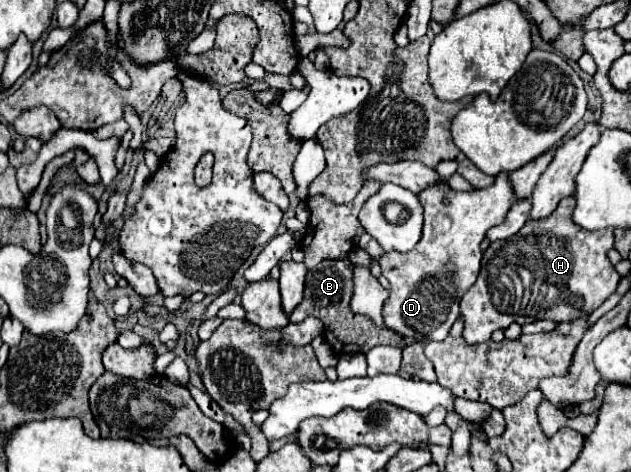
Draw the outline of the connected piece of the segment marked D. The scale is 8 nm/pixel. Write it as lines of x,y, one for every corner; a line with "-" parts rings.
498,174
496,182
484,190
458,192
458,190
452,190
444,182
434,182
434,184
426,186
424,190
420,190
416,196
424,208
424,230
422,230
420,242
410,252
392,250
380,258
382,274
390,282
390,296
384,302
382,316
384,316
386,326
396,330
402,336
410,336
420,342
422,340
424,342
444,340
448,336
454,320
460,316
462,296
476,282
476,276
480,270
480,260
482,260
480,244
492,226
502,224
506,220
506,214
512,208
512,204
516,202
516,196
514,196
514,188
508,180
508,174

